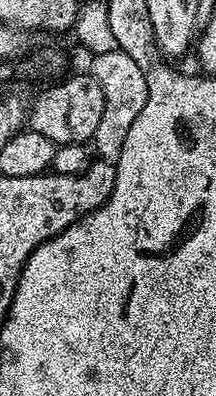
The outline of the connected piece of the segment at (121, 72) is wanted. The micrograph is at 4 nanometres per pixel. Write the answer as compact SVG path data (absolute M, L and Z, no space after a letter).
M116 48L109 52L94 54L90 57L87 70L103 88L104 104L102 118L93 135L91 146L100 159L115 164L122 154L123 144L126 142L127 131L131 123L142 112L147 100L146 76L139 66L127 54Z

